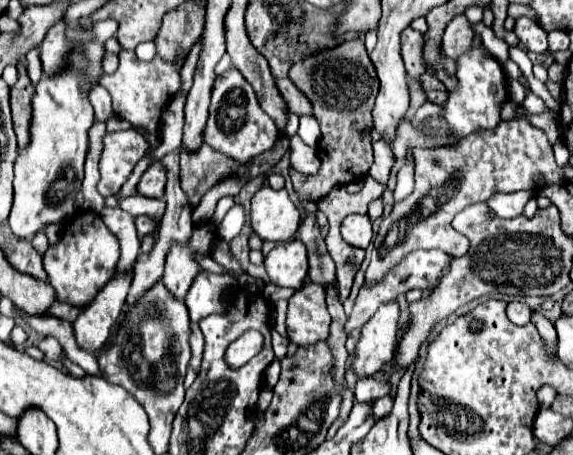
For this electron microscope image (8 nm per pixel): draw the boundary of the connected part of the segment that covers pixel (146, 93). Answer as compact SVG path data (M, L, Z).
M120 50L118 58L120 58L118 70L114 74L102 74L98 84L104 86L110 92L114 112L120 118L128 120L132 124L132 128L142 130L146 142L150 144L150 150L154 150L154 148L160 146L160 132L158 132L158 128L160 128L162 110L168 104L168 100L176 92L180 92L180 86L182 86L180 68L186 62L188 52L178 50L174 62L166 62L158 54L154 56L154 60L144 62L144 60L138 60L138 56L134 52L130 52L130 50Z

